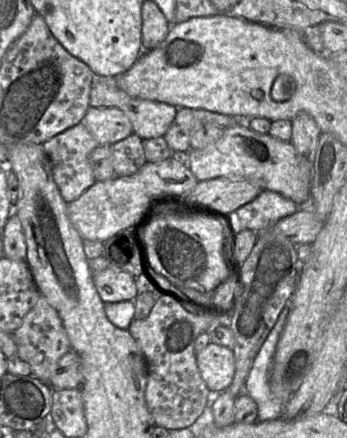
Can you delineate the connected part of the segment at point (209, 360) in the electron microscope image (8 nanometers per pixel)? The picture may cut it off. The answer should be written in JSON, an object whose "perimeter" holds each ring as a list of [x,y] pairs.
{"perimeter":[[[210,342],[196,355],[197,366],[211,394],[228,389],[235,375],[233,349]]]}

